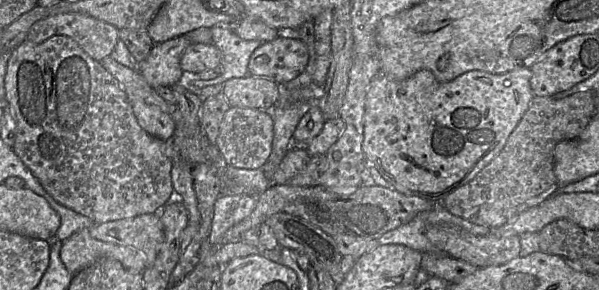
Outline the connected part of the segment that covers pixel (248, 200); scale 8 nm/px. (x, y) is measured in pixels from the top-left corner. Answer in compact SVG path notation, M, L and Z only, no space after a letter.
M220 195L214 203L214 215L209 235L210 242L216 247L226 244L223 243L225 232L248 217L256 204L256 195Z

